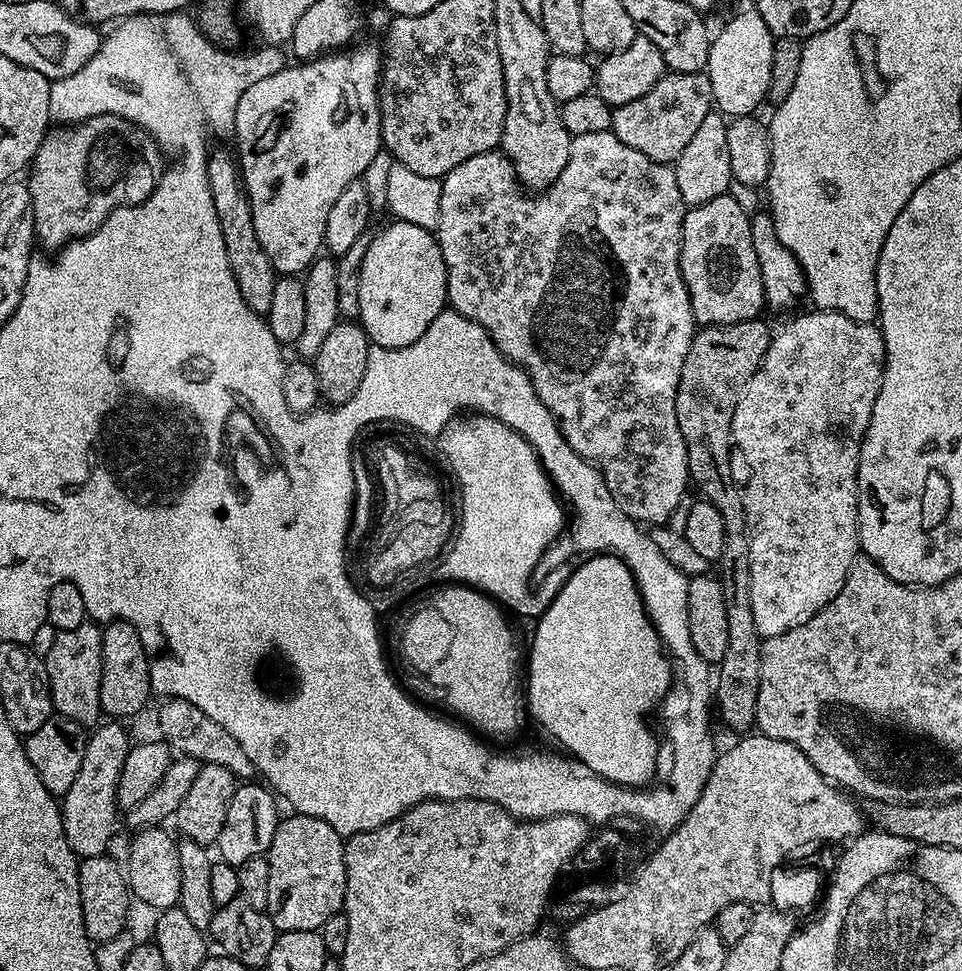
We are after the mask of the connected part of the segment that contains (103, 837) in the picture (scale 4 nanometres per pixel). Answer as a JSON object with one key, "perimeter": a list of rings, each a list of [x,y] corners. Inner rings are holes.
{"perimeter":[[[104,723],[95,729],[96,733],[93,731],[89,735],[86,754],[82,754],[82,767],[78,769],[78,778],[74,778],[74,786],[70,786],[60,804],[66,842],[80,858],[105,855],[109,851],[108,843],[116,832],[116,783],[118,774],[122,774],[122,762],[126,762],[130,739],[128,740],[127,730],[120,725],[123,723]]]}

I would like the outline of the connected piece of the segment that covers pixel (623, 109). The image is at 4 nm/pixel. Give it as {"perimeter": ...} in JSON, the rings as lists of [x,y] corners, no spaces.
{"perimeter":[[[669,71],[642,98],[634,102],[617,104],[612,109],[612,126],[610,131],[630,150],[646,154],[659,164],[671,165],[686,150],[690,138],[694,138],[698,125],[705,120],[706,114],[713,111],[711,82],[704,72]]]}

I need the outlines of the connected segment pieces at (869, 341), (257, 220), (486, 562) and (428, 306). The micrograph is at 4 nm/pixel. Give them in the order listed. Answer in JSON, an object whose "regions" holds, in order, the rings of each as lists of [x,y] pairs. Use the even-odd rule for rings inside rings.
{"regions":[[[[811,311],[797,320],[790,321],[781,332],[777,331],[773,335],[760,369],[753,374],[744,388],[744,393],[740,395],[732,423],[732,443],[735,451],[744,455],[744,460],[752,471],[748,485],[743,485],[742,495],[750,538],[750,606],[754,610],[754,626],[758,626],[758,634],[762,638],[786,634],[786,630],[794,630],[794,626],[802,626],[802,622],[814,618],[814,614],[818,614],[818,610],[826,607],[836,597],[838,590],[842,590],[852,569],[852,563],[858,555],[856,471],[860,461],[860,447],[868,429],[870,414],[874,410],[874,398],[878,398],[884,373],[884,339],[880,337],[880,329],[875,323],[854,322],[854,318],[846,318],[846,314],[837,312]]],[[[364,44],[352,53],[348,50],[330,51],[307,62],[296,62],[293,66],[284,67],[280,73],[271,74],[260,82],[255,82],[239,99],[234,140],[236,140],[235,155],[238,157],[240,175],[244,181],[244,191],[252,207],[254,218],[254,234],[258,234],[258,242],[262,250],[266,250],[266,258],[270,258],[273,268],[280,274],[300,274],[307,269],[313,260],[321,255],[326,230],[326,218],[330,214],[330,206],[334,206],[338,194],[350,186],[350,182],[361,179],[364,171],[376,160],[376,155],[382,152],[380,138],[380,69],[382,67],[382,52],[379,47]]],[[[483,414],[457,415],[439,432],[438,447],[456,475],[460,487],[460,510],[456,539],[442,566],[436,568],[435,575],[444,582],[467,584],[483,590],[509,609],[515,604],[528,604],[528,592],[524,592],[528,568],[532,568],[536,556],[553,547],[551,544],[556,535],[566,528],[565,505],[540,461],[539,452],[526,437],[506,426],[506,422]]],[[[418,225],[384,228],[372,236],[358,282],[358,323],[377,348],[410,346],[448,304],[448,275],[440,243]]]]}

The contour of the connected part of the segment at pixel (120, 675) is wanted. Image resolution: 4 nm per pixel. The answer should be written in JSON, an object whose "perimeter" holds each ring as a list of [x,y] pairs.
{"perimeter":[[[109,620],[102,628],[102,686],[100,710],[108,718],[136,716],[153,695],[148,655],[138,638],[138,630],[125,620]]]}

